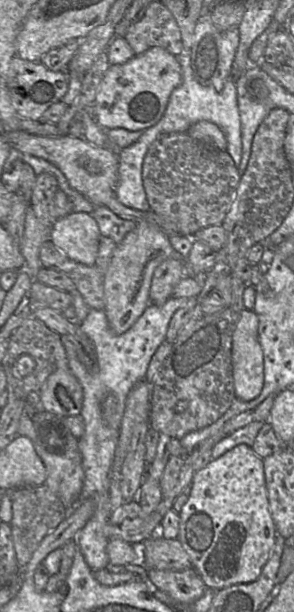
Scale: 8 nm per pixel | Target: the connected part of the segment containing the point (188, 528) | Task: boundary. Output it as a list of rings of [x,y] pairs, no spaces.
[[[239,444],[195,471],[191,493],[179,512],[178,539],[193,568],[212,590],[258,579],[276,540],[263,459],[247,444]]]

